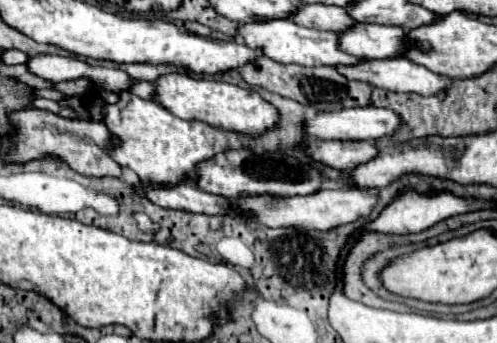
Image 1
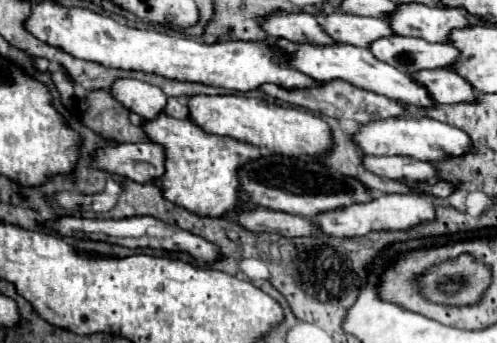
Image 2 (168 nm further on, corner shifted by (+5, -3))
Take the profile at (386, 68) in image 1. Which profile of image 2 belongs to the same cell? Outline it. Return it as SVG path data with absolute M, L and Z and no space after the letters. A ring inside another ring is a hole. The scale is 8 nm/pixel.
M422 70L414 78L428 88L438 104L474 102L478 98L474 86L454 70Z

